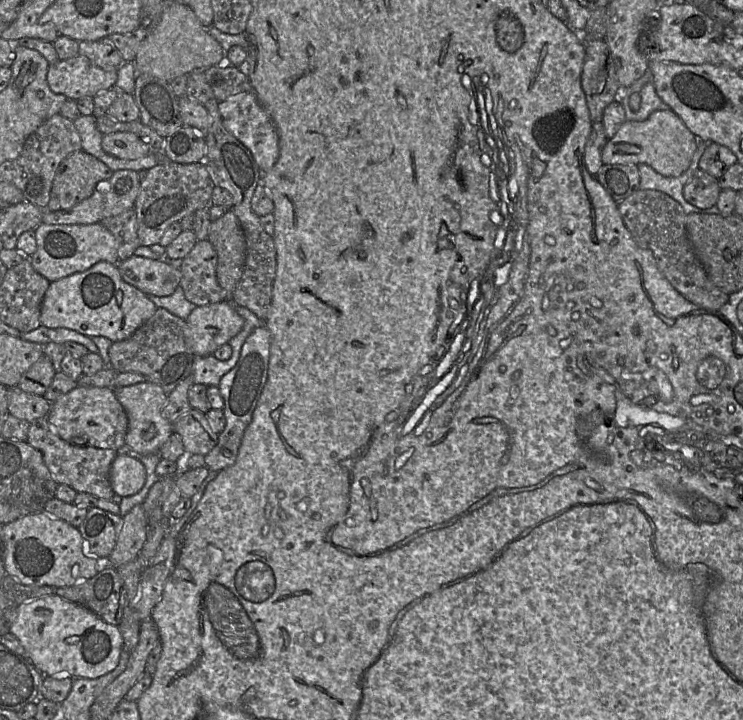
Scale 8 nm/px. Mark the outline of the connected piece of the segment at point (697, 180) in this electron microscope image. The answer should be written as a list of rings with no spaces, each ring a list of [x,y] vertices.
[[[697,170],[683,188],[685,200],[691,205],[708,209],[716,205],[721,192],[718,179]]]

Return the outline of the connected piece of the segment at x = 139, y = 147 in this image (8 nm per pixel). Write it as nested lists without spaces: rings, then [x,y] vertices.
[[[131,132],[103,135],[101,146],[105,153],[124,160],[136,160],[152,152],[139,137]]]

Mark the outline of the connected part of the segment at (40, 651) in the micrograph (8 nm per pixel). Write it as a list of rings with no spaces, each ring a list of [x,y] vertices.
[[[47,595],[21,604],[17,608],[10,633],[18,638],[32,664],[44,676],[68,672],[73,677],[100,677],[117,666],[123,647],[123,637],[118,625],[108,624],[86,607],[58,595]]]

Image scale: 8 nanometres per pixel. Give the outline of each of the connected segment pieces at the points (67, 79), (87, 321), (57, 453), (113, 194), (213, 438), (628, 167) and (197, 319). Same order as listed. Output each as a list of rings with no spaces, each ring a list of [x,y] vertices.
[[[81,55],[50,64],[47,72],[50,89],[68,100],[93,98],[114,89],[116,81],[117,70],[104,70]]]
[[[99,262],[84,272],[50,283],[42,302],[40,323],[47,328],[65,328],[118,342],[134,334],[157,308],[147,294],[122,279],[116,265]]]
[[[47,418],[31,422],[26,442],[42,453],[44,462],[57,485],[64,484],[77,492],[115,501],[116,494],[111,486],[110,472],[112,463],[118,456],[117,450],[72,445],[54,431]]]
[[[132,170],[114,171],[107,183],[99,184],[90,197],[72,208],[57,212],[44,211],[42,223],[48,225],[90,225],[100,223],[105,218],[114,217],[133,209],[140,187],[141,177],[138,172]]]
[[[192,408],[171,423],[173,432],[181,437],[187,455],[205,456],[218,441],[218,434],[211,428],[206,415],[200,410]]]
[[[603,164],[595,177],[617,204],[639,190],[640,174],[634,164]]]
[[[230,300],[197,306],[186,321],[186,344],[195,356],[213,355],[220,346],[229,344],[245,323]]]

